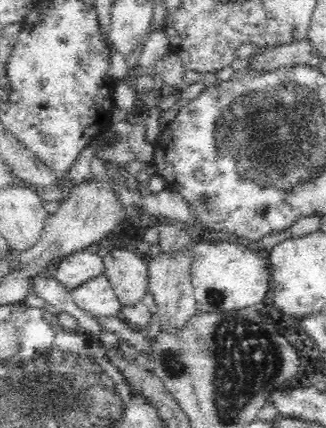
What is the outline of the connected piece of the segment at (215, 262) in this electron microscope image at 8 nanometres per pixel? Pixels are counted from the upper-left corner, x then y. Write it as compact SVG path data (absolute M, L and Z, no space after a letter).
M222 241L197 242L191 252L191 284L199 307L208 313L262 305L271 290L271 269L250 245Z

